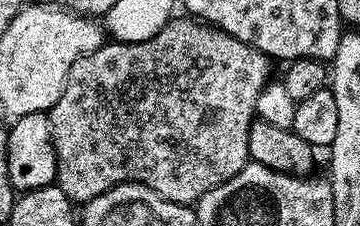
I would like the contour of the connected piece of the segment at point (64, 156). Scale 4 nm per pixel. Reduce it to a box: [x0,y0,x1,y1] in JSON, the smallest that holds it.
[47,17,274,205]

